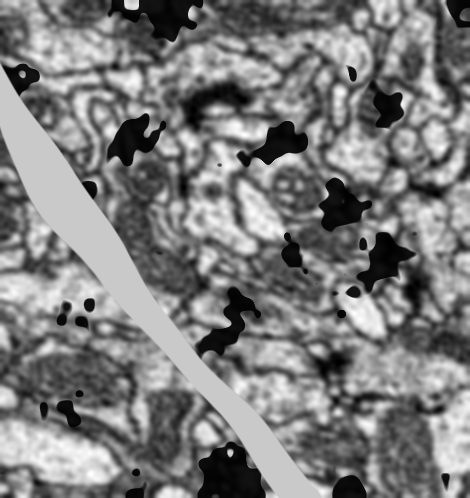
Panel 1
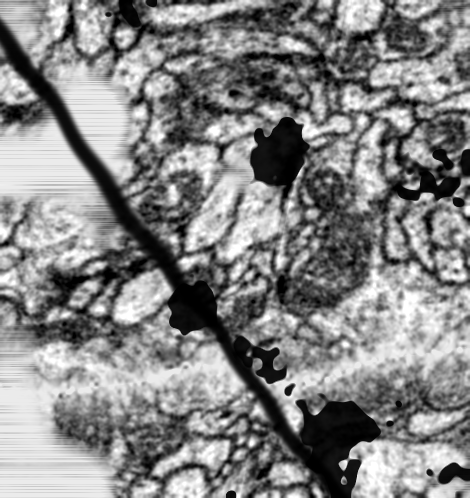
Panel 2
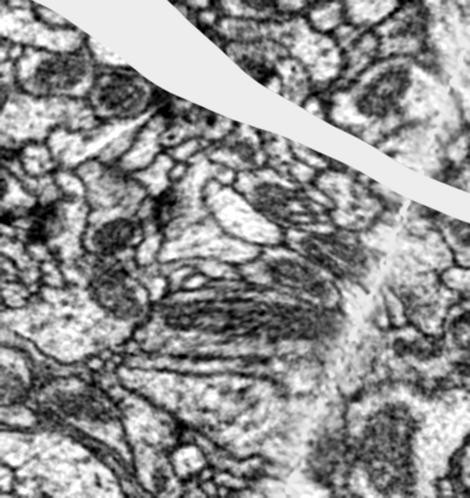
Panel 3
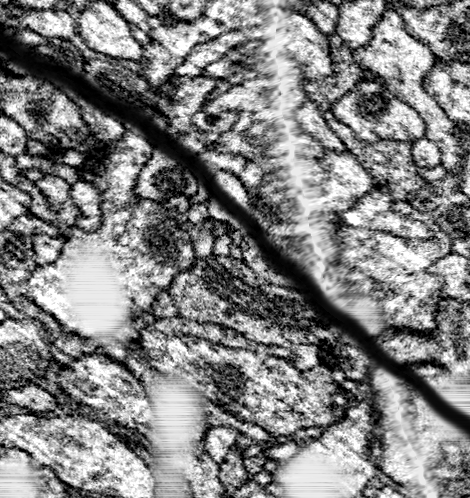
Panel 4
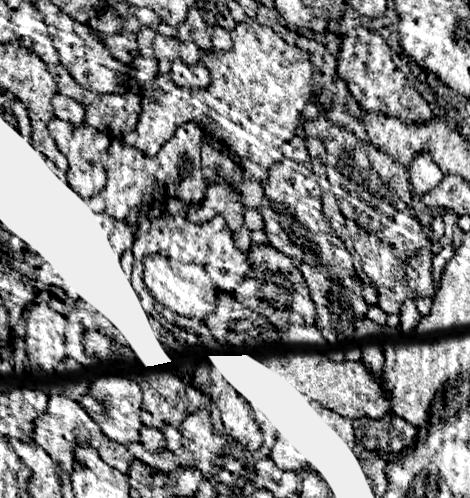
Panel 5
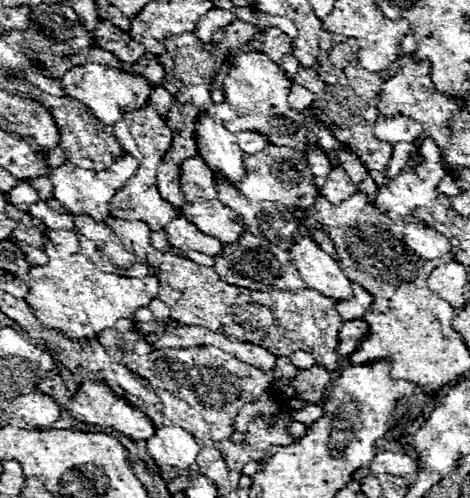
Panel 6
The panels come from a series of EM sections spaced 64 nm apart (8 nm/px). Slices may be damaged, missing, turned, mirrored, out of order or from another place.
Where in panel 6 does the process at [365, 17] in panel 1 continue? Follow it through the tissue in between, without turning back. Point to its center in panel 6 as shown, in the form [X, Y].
[323, 0]

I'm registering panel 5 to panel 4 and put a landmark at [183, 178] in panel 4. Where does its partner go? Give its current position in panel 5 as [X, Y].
[184, 181]

